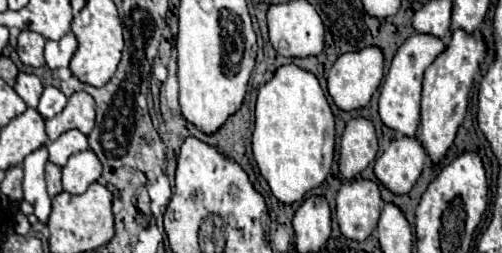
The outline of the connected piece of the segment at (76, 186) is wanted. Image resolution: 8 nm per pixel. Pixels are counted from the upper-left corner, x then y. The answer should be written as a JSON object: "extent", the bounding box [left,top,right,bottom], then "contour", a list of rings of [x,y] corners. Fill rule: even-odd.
{"extent":[63,150,101,194],"contour":[[[93,150],[75,152],[63,166],[63,190],[83,194],[101,176],[101,162]]]}

